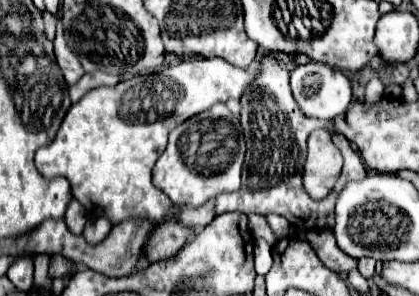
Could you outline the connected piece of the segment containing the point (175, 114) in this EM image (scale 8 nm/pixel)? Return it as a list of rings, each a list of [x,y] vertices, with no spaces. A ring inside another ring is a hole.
[[[193,59],[157,73],[121,81],[115,87],[99,87],[85,93],[65,115],[57,137],[35,153],[35,165],[45,177],[63,175],[71,183],[73,197],[91,213],[105,215],[113,225],[119,221],[141,217],[161,223],[171,207],[169,197],[151,183],[151,169],[167,147],[167,137],[185,119],[199,115],[213,103],[241,99],[245,89],[259,77],[259,67],[235,67],[223,59]]]

